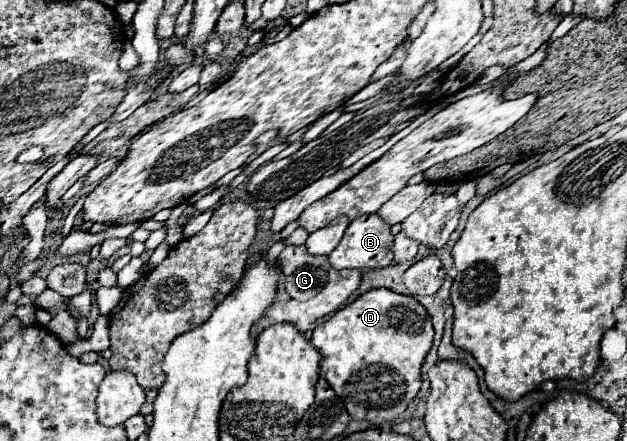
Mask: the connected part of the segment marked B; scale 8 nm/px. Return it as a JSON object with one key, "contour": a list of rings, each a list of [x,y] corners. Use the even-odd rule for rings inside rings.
{"contour":[[[377,213],[361,215],[351,221],[341,243],[331,251],[329,263],[335,269],[359,269],[359,271],[387,267],[393,263],[393,239],[395,239],[395,235],[391,233],[391,225],[385,223]]]}

